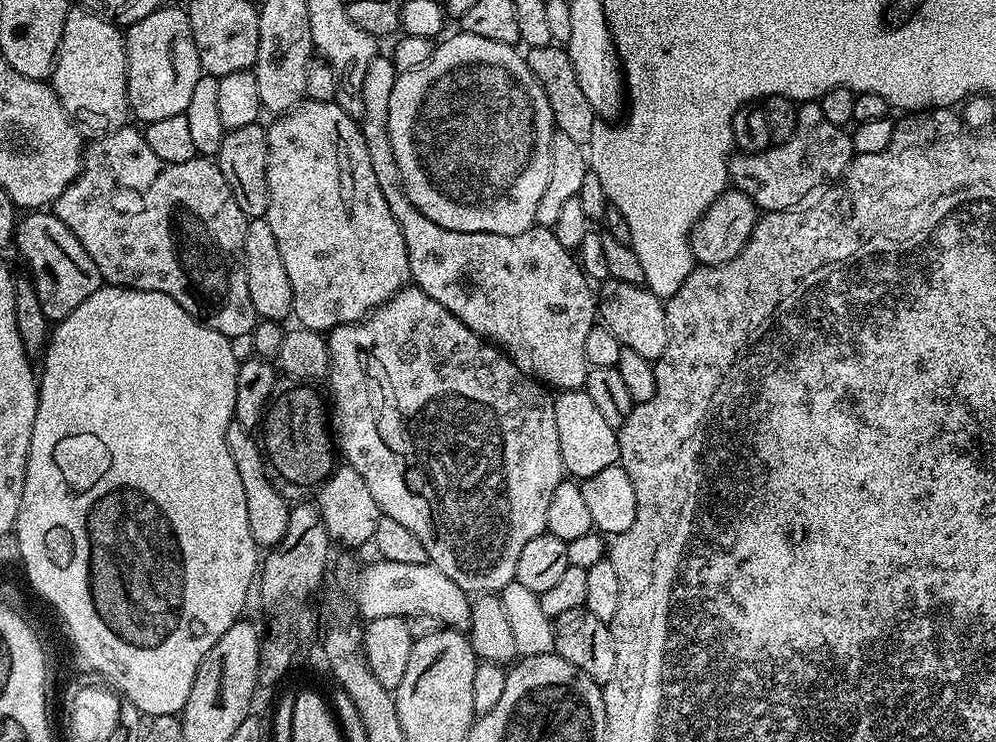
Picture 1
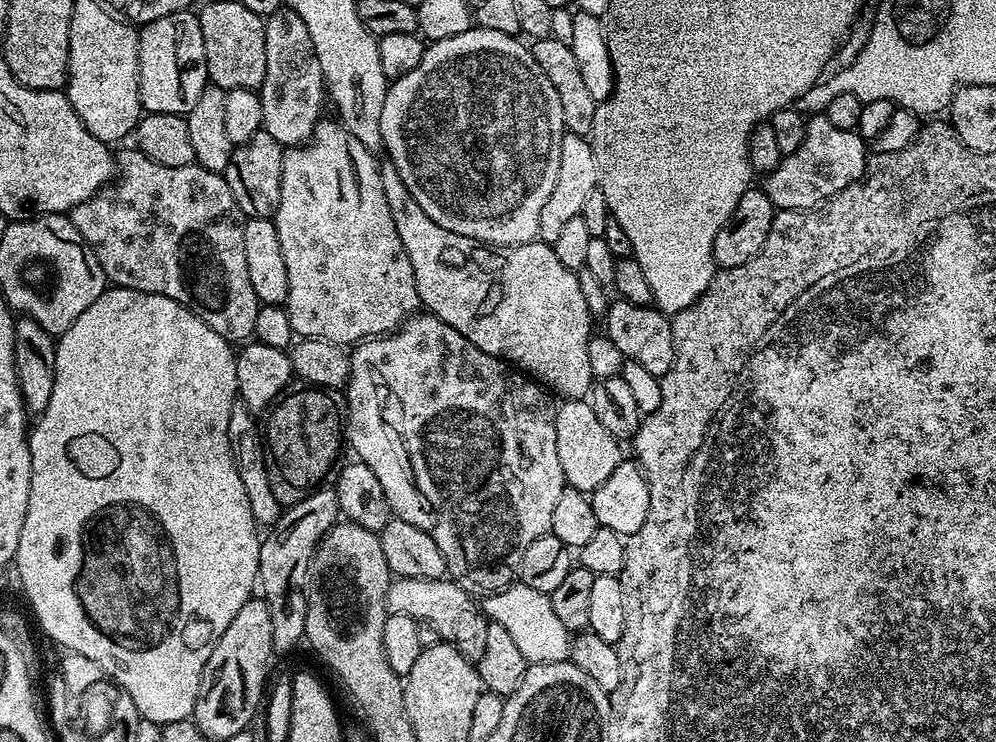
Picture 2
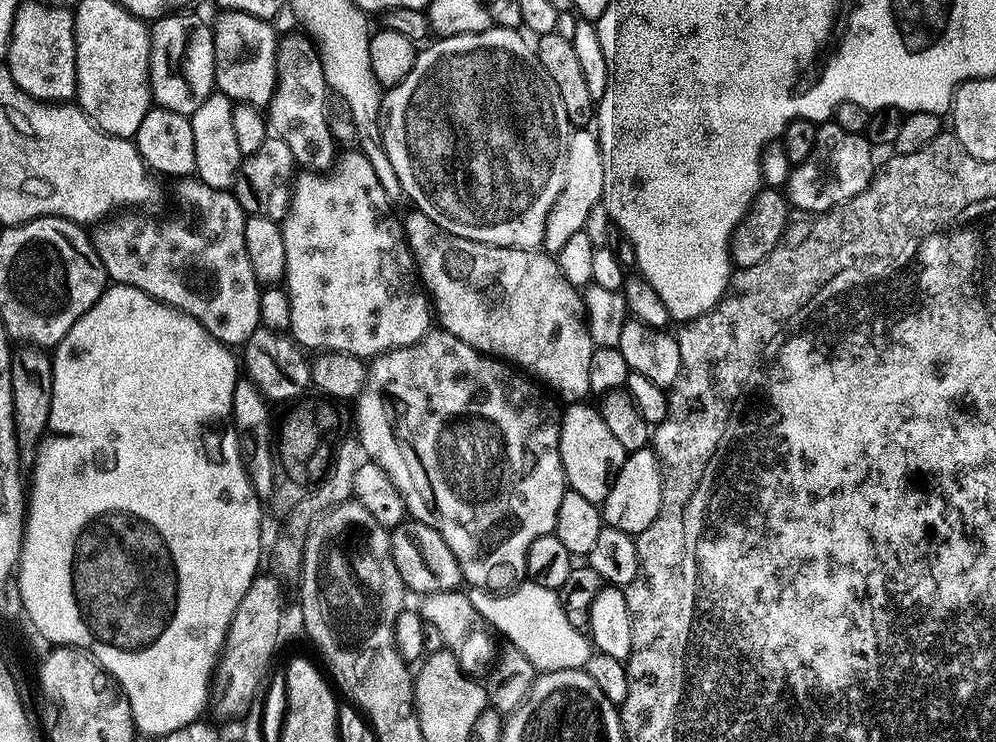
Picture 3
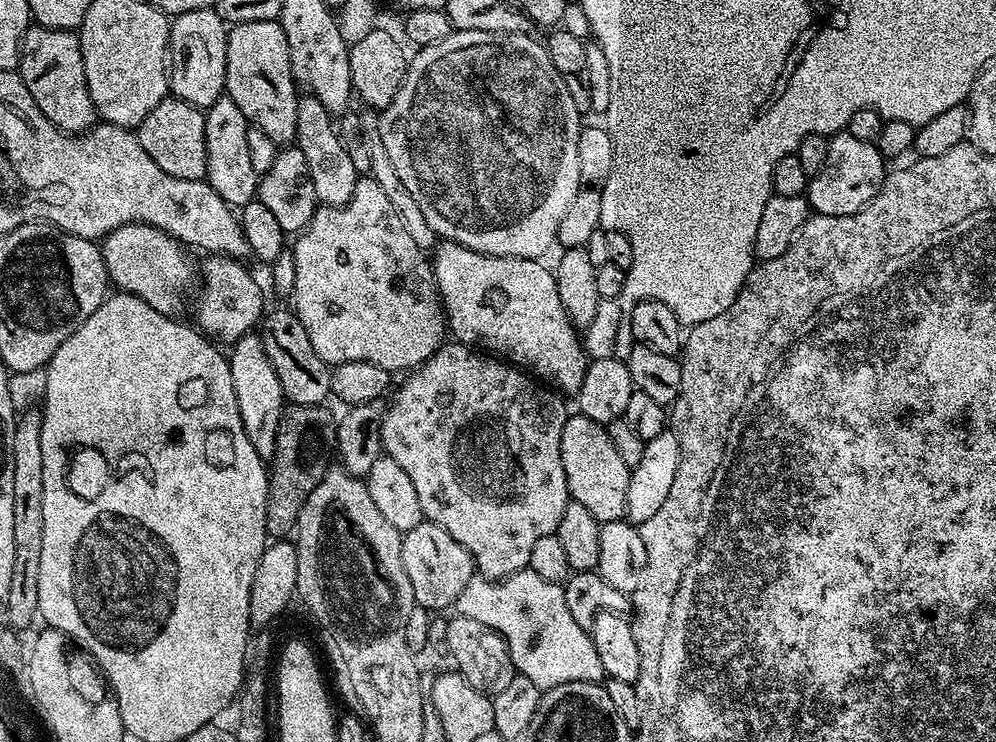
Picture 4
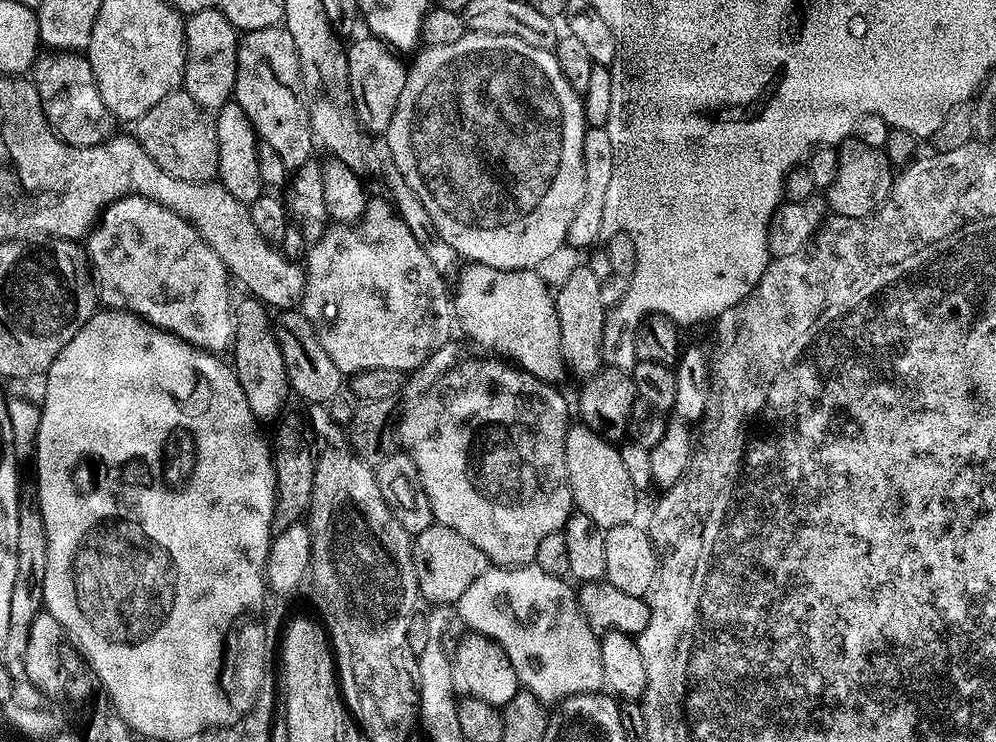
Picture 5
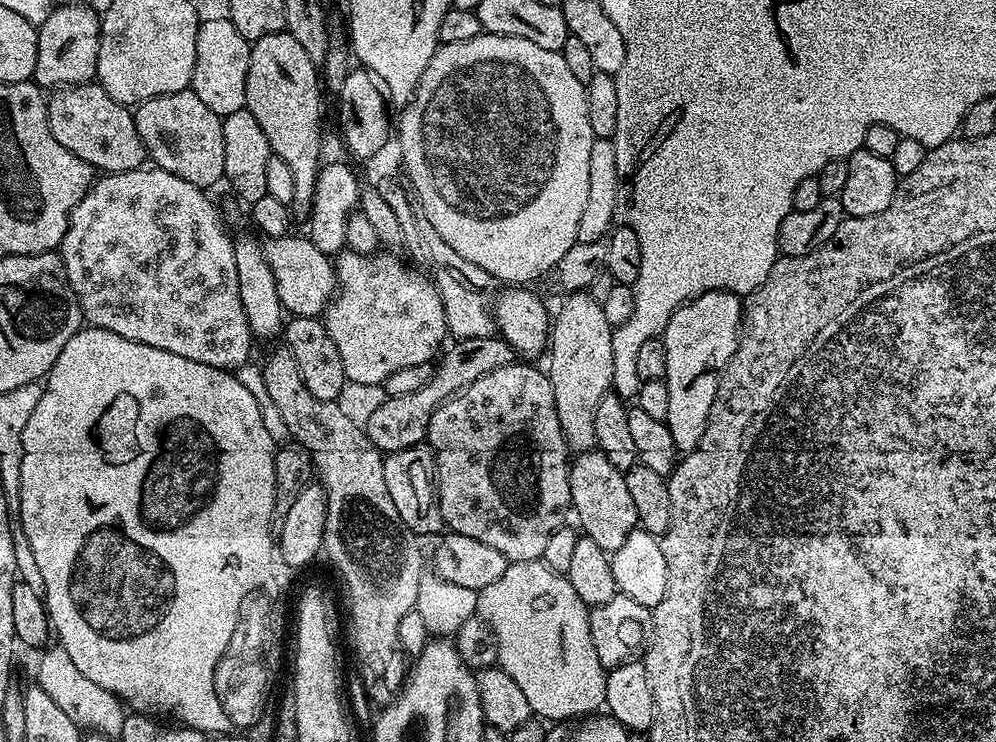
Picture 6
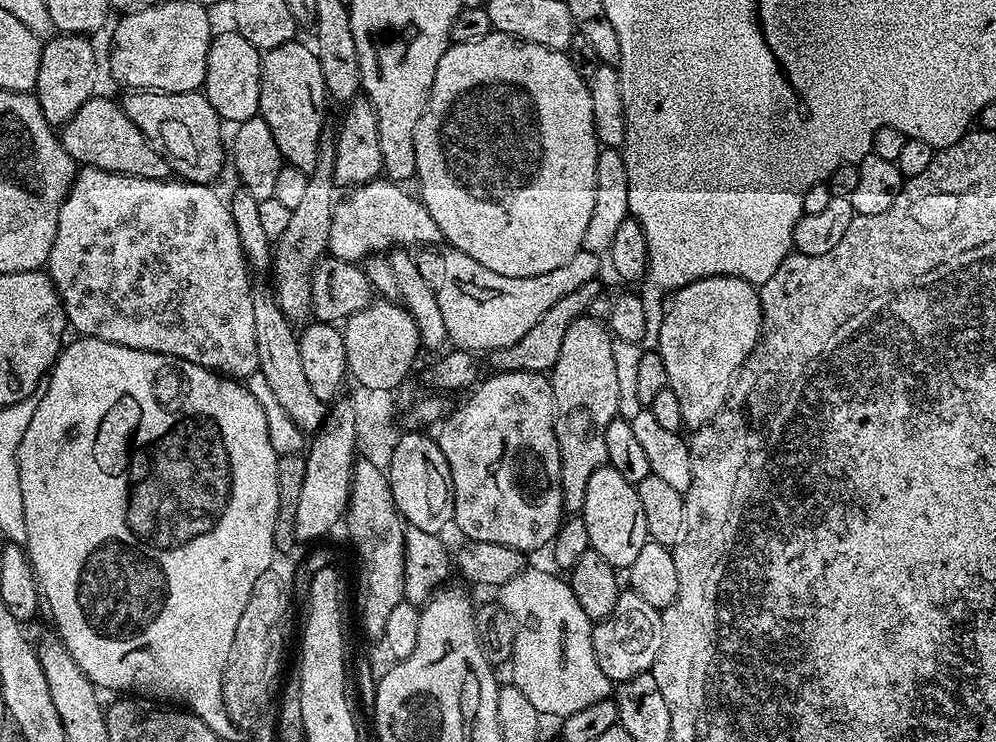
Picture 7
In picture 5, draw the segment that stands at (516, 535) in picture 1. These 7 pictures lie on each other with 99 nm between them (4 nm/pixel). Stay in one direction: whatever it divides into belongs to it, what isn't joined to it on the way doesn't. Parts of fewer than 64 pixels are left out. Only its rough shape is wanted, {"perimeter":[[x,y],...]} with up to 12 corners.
{"perimeter":[[461,360],[398,436],[433,521],[493,565],[574,511],[568,404]]}

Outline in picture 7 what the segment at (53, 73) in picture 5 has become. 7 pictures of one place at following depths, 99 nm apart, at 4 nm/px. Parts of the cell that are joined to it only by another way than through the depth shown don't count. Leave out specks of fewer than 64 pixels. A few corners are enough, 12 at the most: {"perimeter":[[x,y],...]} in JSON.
{"perimeter":[[101,94],[58,132],[85,168],[166,180],[169,164]]}

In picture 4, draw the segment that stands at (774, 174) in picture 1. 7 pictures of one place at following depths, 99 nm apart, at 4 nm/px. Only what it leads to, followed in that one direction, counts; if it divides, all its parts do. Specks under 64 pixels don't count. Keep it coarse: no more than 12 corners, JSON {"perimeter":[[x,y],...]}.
{"perimeter":[[848,131],[829,139],[808,182],[817,216],[849,216],[876,197],[886,158]]}

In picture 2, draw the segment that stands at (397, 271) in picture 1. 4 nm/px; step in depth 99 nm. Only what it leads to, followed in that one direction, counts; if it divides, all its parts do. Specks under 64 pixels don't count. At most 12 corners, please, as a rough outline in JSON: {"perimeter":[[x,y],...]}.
{"perimeter":[[320,118],[275,214],[297,337],[421,307],[377,157]]}

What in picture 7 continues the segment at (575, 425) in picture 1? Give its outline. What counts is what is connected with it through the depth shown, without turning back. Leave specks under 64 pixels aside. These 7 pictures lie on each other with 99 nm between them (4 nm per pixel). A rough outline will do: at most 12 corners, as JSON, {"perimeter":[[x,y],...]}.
{"perimeter":[[594,470],[582,519],[591,551],[627,570],[649,542],[636,485]]}

